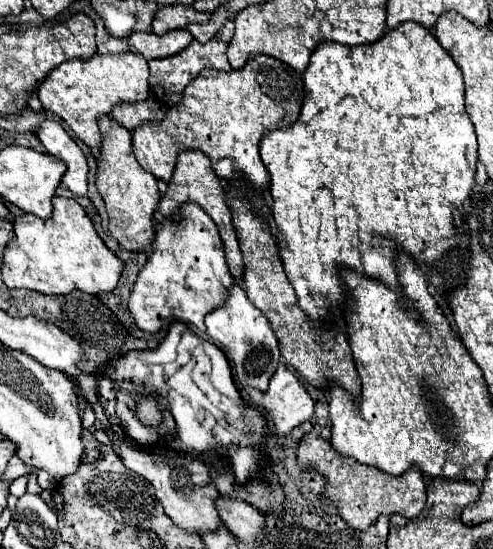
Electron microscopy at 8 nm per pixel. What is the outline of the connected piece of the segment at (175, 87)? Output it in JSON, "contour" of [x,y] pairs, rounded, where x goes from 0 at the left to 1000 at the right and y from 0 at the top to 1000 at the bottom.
{"contour":[[[460,38],[452,46],[452,53],[416,82],[391,75],[379,89],[371,89],[367,97],[351,100],[351,104],[339,104],[339,107],[306,107],[302,111],[302,126],[306,126],[306,140],[302,140],[302,162],[306,162],[306,173],[314,180],[323,180],[323,188],[335,188],[339,199],[355,195],[367,177],[371,177],[371,162],[379,158],[379,151],[387,151],[412,126],[440,126],[440,129],[469,129],[465,122],[465,111],[460,111],[460,82],[473,67],[473,56],[477,56],[477,42],[473,38]]]}

